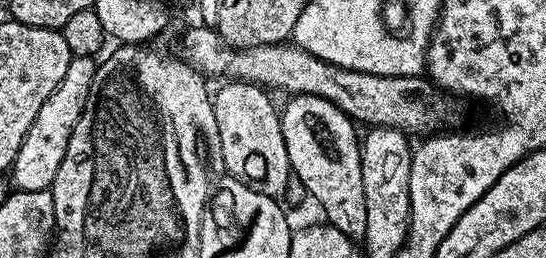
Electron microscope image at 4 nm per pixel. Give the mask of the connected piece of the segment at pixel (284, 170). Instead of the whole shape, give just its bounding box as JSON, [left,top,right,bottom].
[212,81,290,199]

